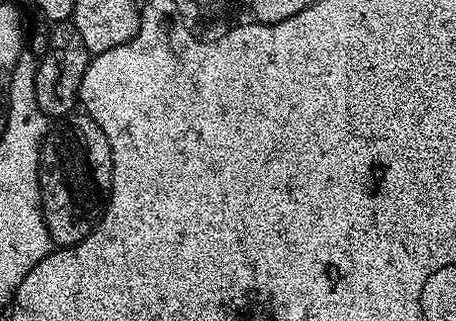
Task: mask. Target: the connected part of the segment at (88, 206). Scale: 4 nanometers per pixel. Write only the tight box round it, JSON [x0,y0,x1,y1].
[39,110,111,246]

